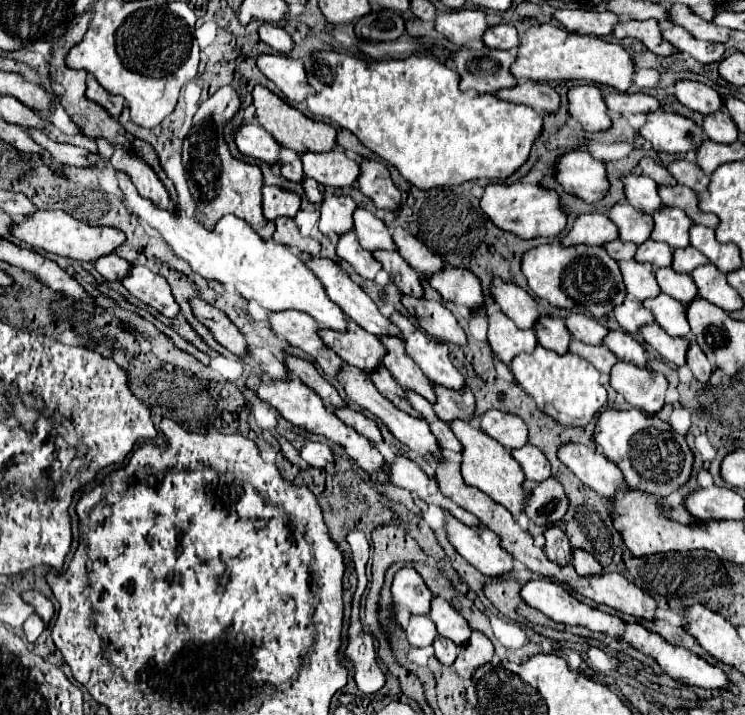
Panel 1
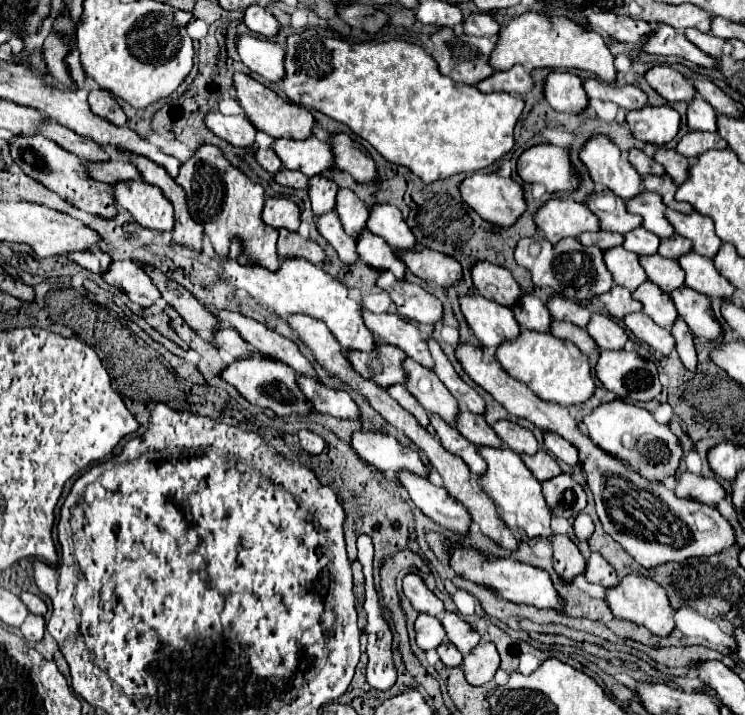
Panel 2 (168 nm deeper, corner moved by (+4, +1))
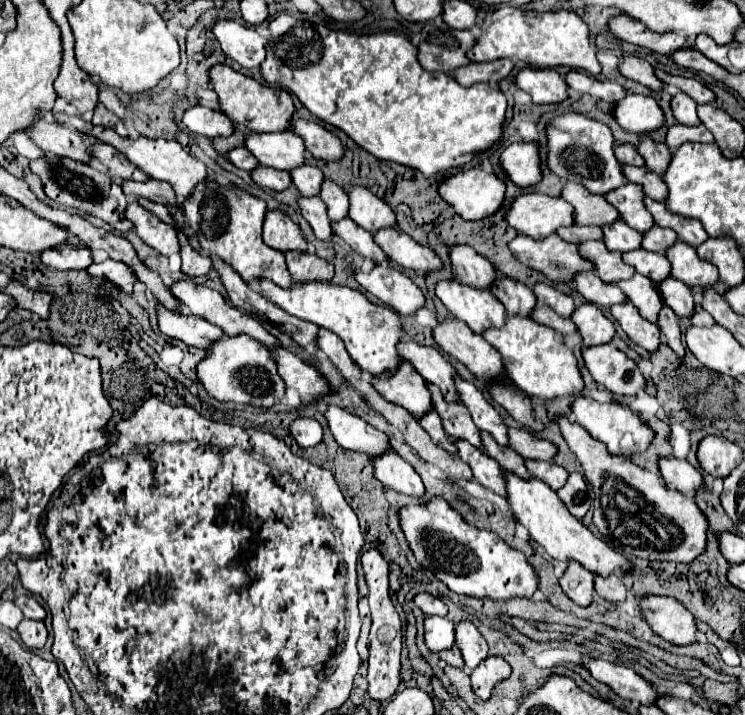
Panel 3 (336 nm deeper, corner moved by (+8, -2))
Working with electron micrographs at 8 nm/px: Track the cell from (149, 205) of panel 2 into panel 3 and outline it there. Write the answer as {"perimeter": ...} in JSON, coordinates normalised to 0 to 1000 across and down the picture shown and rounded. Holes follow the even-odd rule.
{"perimeter":[[[185,284],[172,287],[169,303],[180,312],[180,323],[185,326],[185,331],[220,359],[228,359],[242,351],[236,320],[231,315],[217,312],[209,301],[191,292]]]}

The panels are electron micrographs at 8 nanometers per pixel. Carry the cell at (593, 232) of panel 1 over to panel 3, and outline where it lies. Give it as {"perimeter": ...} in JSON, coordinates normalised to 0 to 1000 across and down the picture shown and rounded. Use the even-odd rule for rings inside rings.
{"perimeter":[[[725,270],[693,273],[687,290],[679,295],[679,309],[695,326],[717,334],[730,334],[749,317],[770,312],[765,284]]]}

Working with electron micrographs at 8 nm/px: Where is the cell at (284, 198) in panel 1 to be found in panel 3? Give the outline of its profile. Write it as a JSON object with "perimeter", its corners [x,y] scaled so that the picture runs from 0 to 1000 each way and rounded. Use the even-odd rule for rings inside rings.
{"perimeter":[[[360,295],[354,309],[354,337],[370,351],[413,351],[403,317],[379,295]]]}

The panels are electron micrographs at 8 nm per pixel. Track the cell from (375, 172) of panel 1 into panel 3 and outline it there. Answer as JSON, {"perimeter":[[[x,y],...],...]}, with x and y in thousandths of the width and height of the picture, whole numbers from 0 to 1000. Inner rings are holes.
{"perimeter":[[[392,166],[389,180],[408,194],[408,206],[424,220],[424,222],[456,222],[459,220],[459,200],[454,192],[443,189],[440,180],[421,169],[411,166]]]}

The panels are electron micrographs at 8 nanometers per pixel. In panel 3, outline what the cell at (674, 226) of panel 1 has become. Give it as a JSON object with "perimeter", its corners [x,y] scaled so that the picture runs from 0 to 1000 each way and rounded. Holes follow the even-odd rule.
{"perimeter":[[[838,256],[835,262],[816,267],[811,276],[821,290],[827,290],[832,306],[838,306],[848,320],[864,326],[878,315],[875,301],[862,284],[864,267],[854,256]]]}

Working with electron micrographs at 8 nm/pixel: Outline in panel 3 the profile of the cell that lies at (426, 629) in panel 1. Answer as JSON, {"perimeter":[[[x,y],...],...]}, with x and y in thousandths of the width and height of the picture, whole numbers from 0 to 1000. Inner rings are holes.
{"perimeter":[[[572,863],[569,883],[572,883],[574,908],[588,913],[609,905],[609,877],[612,874],[599,863]]]}

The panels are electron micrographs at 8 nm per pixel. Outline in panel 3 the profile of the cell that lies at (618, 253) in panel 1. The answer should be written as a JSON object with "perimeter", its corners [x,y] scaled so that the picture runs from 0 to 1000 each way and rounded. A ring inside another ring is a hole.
{"perimeter":[[[765,315],[765,317],[754,317],[749,320],[749,329],[757,334],[757,337],[765,337],[765,340],[781,340],[787,334],[808,334],[808,323],[805,317],[779,317],[779,315]]]}

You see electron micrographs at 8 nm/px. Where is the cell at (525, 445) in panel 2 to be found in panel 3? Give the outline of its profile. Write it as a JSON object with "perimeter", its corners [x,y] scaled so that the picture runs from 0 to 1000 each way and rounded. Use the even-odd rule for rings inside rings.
{"perimeter":[[[685,600],[685,625],[703,642],[744,645],[744,639],[749,636],[749,625],[744,620],[706,600]]]}

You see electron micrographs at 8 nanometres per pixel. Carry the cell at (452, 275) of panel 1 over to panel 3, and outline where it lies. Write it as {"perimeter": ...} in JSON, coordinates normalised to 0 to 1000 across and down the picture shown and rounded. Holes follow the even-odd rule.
{"perimeter":[[[532,317],[505,323],[502,337],[510,343],[510,348],[526,365],[532,365],[542,376],[574,382],[574,379],[593,373],[593,365],[588,362],[588,357],[580,348],[566,345],[564,340],[550,334],[550,329],[534,323]]]}

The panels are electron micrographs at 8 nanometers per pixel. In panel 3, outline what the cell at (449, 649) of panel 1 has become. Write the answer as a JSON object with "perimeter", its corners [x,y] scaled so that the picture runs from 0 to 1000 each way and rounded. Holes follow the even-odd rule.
{"perimeter":[[[607,905],[607,908],[599,908],[599,910],[593,910],[591,913],[591,922],[593,924],[599,924],[601,930],[607,930],[607,933],[623,933],[623,922],[620,922],[620,913],[615,910],[615,905]]]}

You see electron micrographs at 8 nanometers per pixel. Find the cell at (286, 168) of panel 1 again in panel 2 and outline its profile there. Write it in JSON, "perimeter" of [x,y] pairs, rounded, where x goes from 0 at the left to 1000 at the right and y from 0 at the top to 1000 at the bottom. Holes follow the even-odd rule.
{"perimeter":[[[346,210],[346,213],[344,213],[344,221],[346,221],[349,232],[352,232],[354,238],[360,238],[362,243],[370,243],[370,241],[376,241],[376,238],[381,235],[379,227],[373,224],[373,218],[368,218],[365,210]]]}

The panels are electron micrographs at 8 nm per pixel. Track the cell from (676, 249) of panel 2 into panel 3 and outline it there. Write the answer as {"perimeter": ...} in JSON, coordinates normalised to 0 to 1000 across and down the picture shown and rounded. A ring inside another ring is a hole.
{"perimeter":[[[875,317],[872,323],[867,323],[862,329],[862,345],[867,351],[881,351],[881,354],[891,354],[899,343],[905,343],[905,337],[910,334],[910,329],[905,329],[905,323],[899,320],[889,320],[889,317]]]}

